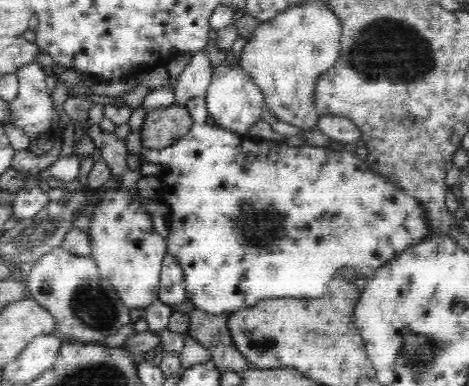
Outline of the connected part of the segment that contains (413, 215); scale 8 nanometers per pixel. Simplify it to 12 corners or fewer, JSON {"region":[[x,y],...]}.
{"region":[[207,123],[145,149],[209,314],[429,238],[355,154]]}

